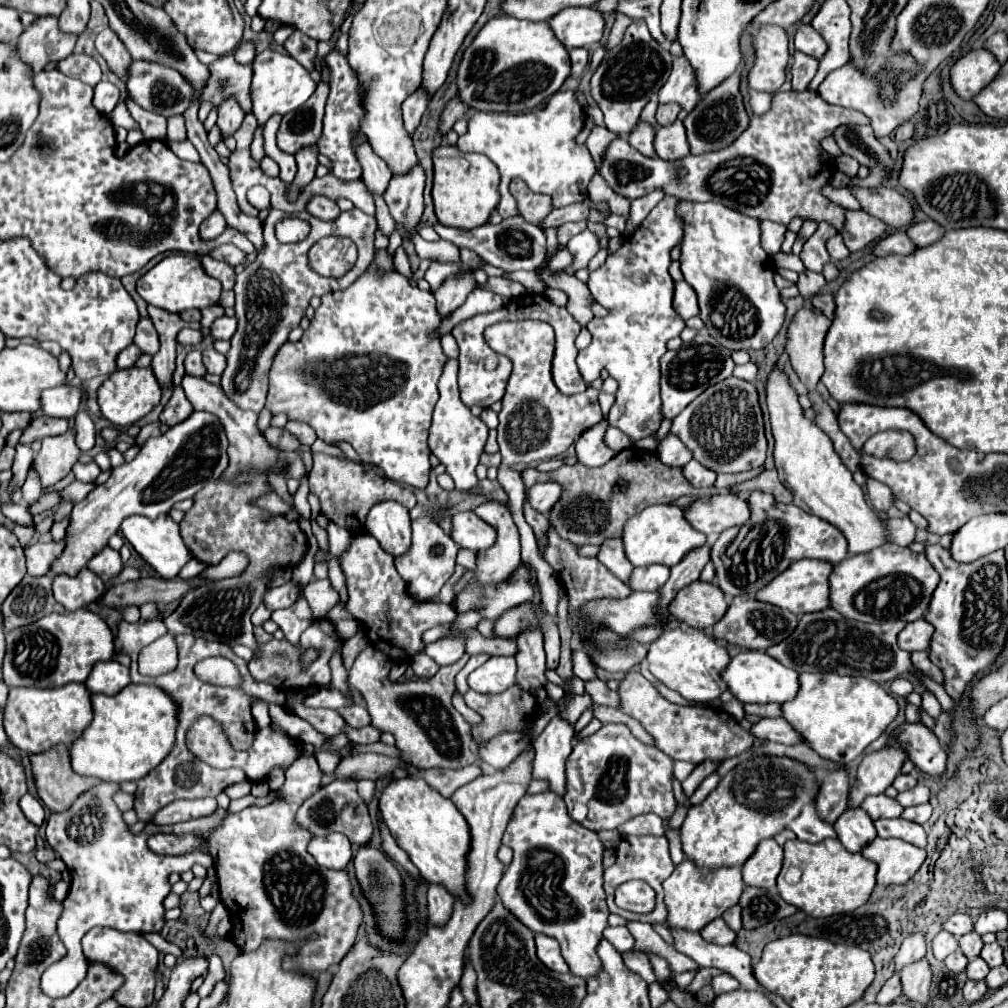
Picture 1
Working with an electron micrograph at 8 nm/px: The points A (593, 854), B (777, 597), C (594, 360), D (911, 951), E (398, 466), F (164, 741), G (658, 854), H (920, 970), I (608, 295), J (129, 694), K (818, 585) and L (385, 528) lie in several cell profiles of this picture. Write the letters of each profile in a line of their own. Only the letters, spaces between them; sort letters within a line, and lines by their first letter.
A
B K
C I
D
E
F J
G
H
L

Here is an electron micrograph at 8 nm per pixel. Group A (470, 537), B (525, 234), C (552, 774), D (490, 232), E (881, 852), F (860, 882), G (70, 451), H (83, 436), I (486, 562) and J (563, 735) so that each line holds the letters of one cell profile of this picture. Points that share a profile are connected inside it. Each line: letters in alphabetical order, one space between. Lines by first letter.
A
B D
C J
E
F
G
H
I

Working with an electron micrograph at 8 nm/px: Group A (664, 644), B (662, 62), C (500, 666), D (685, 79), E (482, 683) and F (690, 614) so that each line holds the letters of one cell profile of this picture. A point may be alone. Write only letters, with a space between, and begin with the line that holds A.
A
B
C E
D
F

